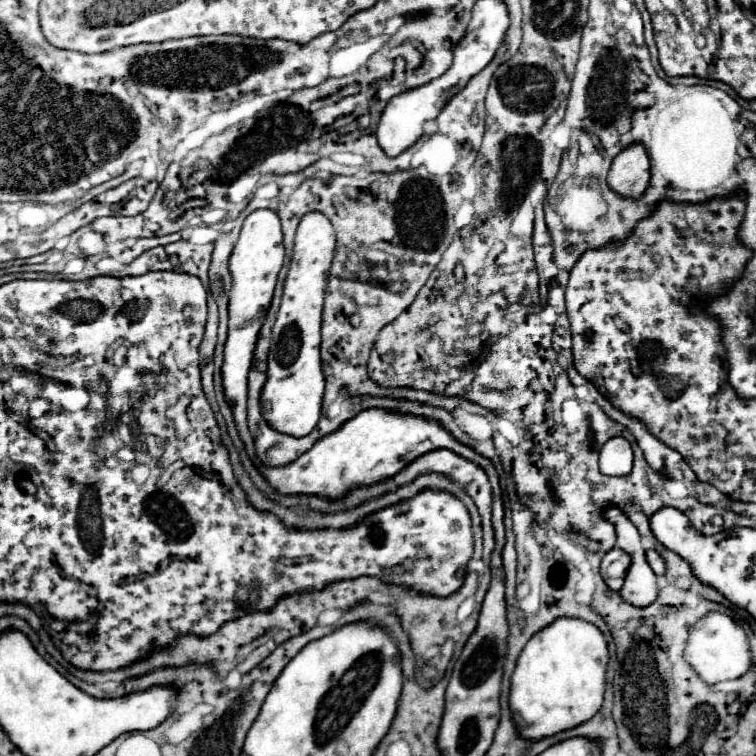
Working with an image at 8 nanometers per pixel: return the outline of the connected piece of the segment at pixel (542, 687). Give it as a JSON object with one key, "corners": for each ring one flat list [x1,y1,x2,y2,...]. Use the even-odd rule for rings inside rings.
{"corners":[[557,617,551,625,537,631,523,647,511,677,509,705,511,705,513,723,517,725,519,733,525,739,543,739,589,721,603,703,607,661,609,661,607,641,603,633,589,621,577,617]]}

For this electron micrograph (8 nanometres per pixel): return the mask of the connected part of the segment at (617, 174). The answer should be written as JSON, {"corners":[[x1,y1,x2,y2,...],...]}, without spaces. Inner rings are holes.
{"corners":[[641,141,627,145,611,163,607,183,627,197,641,197,649,185,649,157]]}

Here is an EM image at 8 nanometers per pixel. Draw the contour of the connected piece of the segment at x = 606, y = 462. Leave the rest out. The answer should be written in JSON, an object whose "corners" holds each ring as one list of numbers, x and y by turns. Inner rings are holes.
{"corners":[[625,437,609,439,599,455,599,471,605,475,627,475,633,467,633,451]]}

